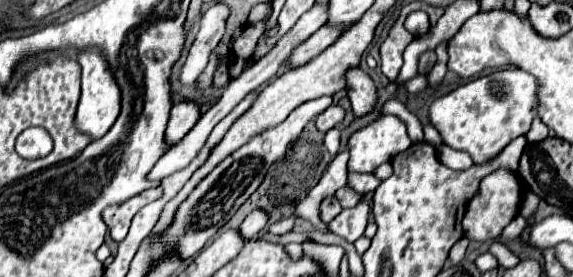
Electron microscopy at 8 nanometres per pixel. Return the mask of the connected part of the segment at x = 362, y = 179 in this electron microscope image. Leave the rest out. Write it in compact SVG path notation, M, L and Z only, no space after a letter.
M348 172L347 184L356 192L364 195L371 191L375 191L376 188L381 184L381 180L372 174Z

